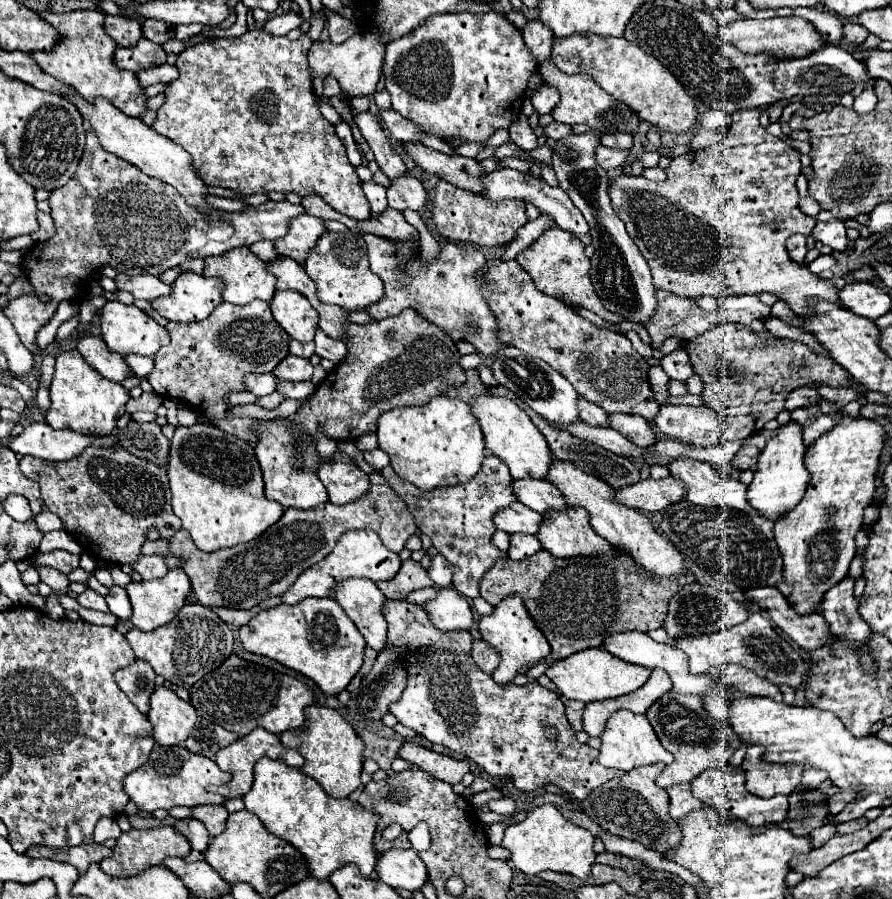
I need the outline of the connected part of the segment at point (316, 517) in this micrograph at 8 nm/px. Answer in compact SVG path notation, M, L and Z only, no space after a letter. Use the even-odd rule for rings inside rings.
M325 462L317 468L317 476L329 494L329 502L323 502L311 510L285 510L279 522L267 528L257 540L205 554L193 544L191 536L183 528L171 538L171 552L183 556L183 570L191 578L193 590L203 606L251 610L271 594L285 594L303 570L321 562L335 548L337 538L347 530L369 528L381 536L383 544L391 552L401 552L405 548L407 538L417 530L415 520L411 512L407 512L405 502L399 496L395 496L395 492L387 486L379 472L373 472L367 478L367 474L359 470L355 464Z

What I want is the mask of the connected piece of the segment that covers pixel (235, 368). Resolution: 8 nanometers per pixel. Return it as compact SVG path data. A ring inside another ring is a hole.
M255 300L245 306L221 302L211 312L211 316L201 322L189 324L165 320L155 310L149 316L155 318L157 324L161 324L165 330L169 330L171 336L169 346L161 348L155 354L155 368L151 370L151 374L147 374L147 380L153 390L163 398L185 402L195 414L213 416L213 424L217 428L255 444L255 426L261 420L229 416L227 412L231 406L227 404L227 394L245 392L245 374L273 372L273 368L289 354L289 336L287 332L283 332L283 328L279 328L275 318L271 316L269 302Z

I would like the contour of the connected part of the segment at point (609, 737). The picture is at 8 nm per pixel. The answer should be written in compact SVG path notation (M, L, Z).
M619 710L615 712L607 724L605 730L601 732L601 748L599 748L599 764L607 766L607 768L619 768L623 772L629 772L637 766L647 766L647 764L655 764L655 762L663 762L663 764L671 764L673 756L661 746L661 742L657 740L649 720L643 714L633 714L629 710Z

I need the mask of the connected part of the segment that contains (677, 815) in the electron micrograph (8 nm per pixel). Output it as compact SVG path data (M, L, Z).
M679 784L679 786L671 786L667 788L667 794L669 794L669 800L671 800L671 816L675 820L681 820L683 816L687 816L689 812L693 810L699 810L703 804L693 796L691 792L691 786L689 784Z

